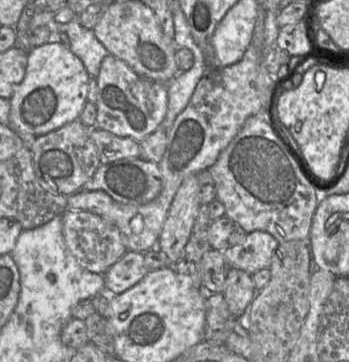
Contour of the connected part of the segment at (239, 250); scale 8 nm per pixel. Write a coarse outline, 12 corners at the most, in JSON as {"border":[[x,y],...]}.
{"border":[[256,230],[222,253],[252,275],[270,267],[279,244]]}

